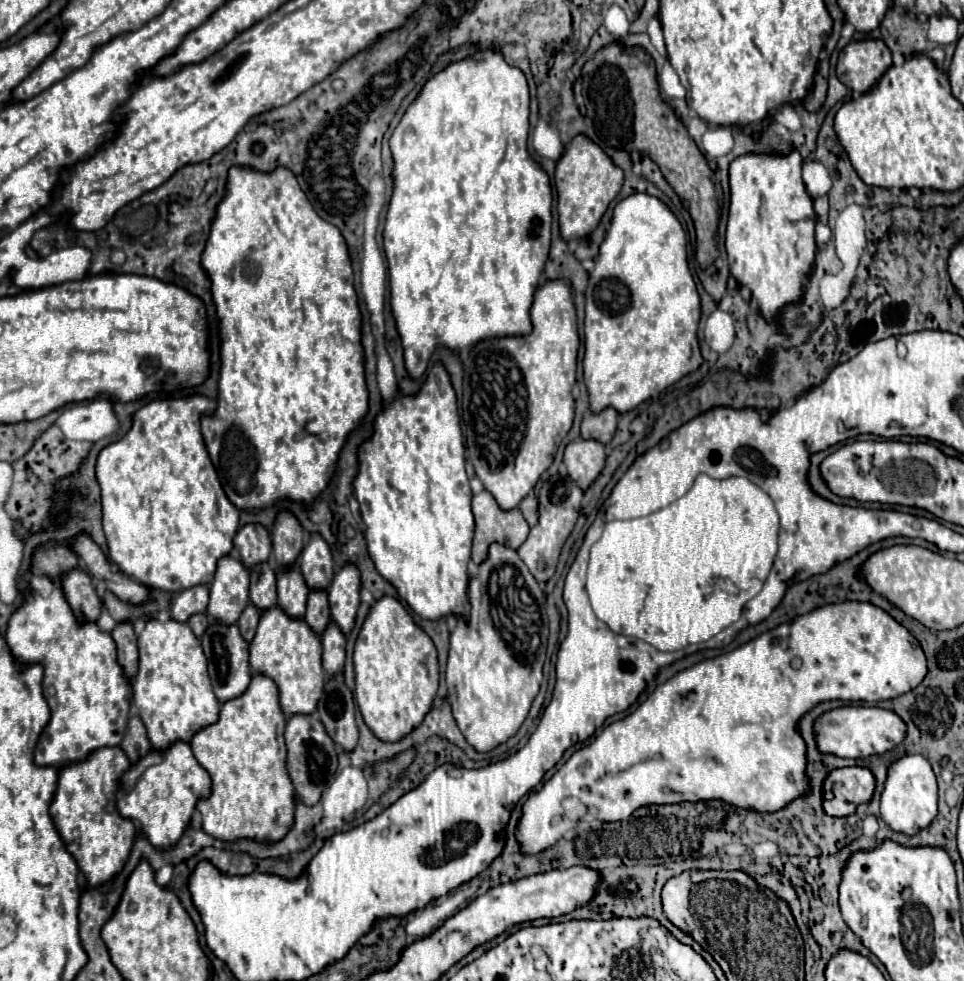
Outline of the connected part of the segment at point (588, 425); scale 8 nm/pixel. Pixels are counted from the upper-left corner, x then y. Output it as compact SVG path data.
M606 407L602 413L588 413L582 419L582 437L608 443L616 429L618 413L612 407Z

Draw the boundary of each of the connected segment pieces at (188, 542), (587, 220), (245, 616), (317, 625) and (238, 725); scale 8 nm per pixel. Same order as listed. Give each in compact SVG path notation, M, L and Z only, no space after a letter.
M186 395L178 399L152 399L150 403L142 405L134 415L132 415L132 427L130 431L116 443L110 443L98 453L96 459L96 479L100 485L100 497L102 497L102 523L104 523L104 533L108 541L108 553L110 559L132 579L138 583L144 583L148 587L156 587L162 591L174 591L178 593L180 589L194 587L198 583L210 583L216 571L216 561L222 555L228 555L232 549L232 537L238 531L238 509L230 499L224 495L224 489L220 487L220 479L216 475L216 469L212 467L212 461L208 459L208 451L204 447L204 439L200 435L200 411L212 411L216 407L216 399L210 399L206 395Z
M576 135L564 149L556 163L556 191L558 191L558 215L560 233L566 241L588 235L596 229L608 203L616 197L624 181L624 171L586 135Z
M248 603L246 609L242 611L240 619L238 619L240 633L244 635L246 641L252 641L252 635L254 635L254 631L256 631L256 623L258 623L258 619L260 619L260 611L258 611L252 603Z
M312 589L306 603L306 623L316 631L322 633L324 627L330 621L330 609L328 609L328 593L322 589Z
M254 673L248 689L240 697L222 703L218 721L192 735L192 753L198 759L198 763L210 773L212 779L210 795L198 799L196 805L202 813L204 831L224 841L234 841L240 837L256 841L278 841L286 835L294 817L294 787L286 771L284 723L286 715L280 707L280 693L276 683L262 673Z

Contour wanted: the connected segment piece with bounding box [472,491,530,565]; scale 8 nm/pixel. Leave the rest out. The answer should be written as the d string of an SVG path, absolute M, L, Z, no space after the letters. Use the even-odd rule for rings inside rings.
M482 491L472 497L472 513L476 521L472 561L476 565L484 561L488 543L498 541L504 543L506 547L518 549L520 543L524 543L524 539L528 537L530 525L522 517L520 509L516 507L504 511L488 491Z

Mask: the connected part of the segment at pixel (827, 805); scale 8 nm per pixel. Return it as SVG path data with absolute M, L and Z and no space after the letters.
M842 767L830 771L824 781L824 813L834 817L852 815L858 803L870 801L874 785L876 779L866 767Z

